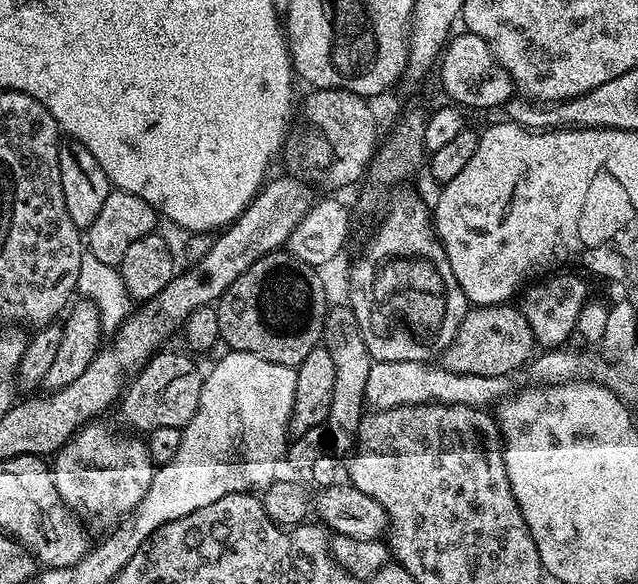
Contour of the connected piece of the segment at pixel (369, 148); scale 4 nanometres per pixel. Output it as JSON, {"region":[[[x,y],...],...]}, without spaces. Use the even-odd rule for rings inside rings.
{"region":[[[327,85],[324,91],[313,92],[304,103],[302,100],[302,114],[304,111],[311,122],[303,151],[311,155],[311,167],[323,178],[327,187],[347,187],[355,182],[358,184],[367,174],[381,139],[381,130],[375,124],[375,115],[367,103],[370,102],[364,96],[337,89],[333,85]]]}

